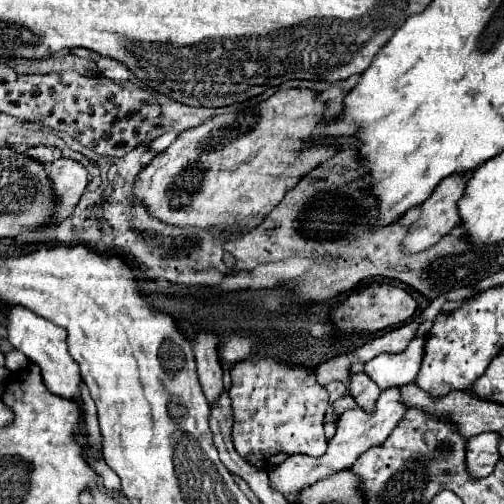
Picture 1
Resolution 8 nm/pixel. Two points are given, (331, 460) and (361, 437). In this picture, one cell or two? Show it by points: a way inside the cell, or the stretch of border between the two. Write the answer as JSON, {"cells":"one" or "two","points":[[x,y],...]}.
{"cells":"one","points":[[349,454]]}

